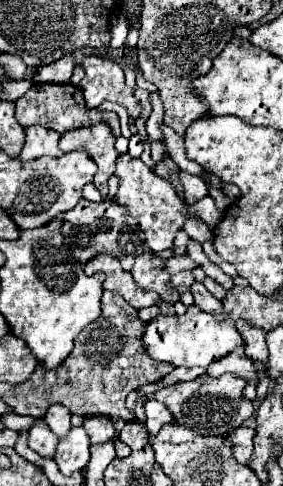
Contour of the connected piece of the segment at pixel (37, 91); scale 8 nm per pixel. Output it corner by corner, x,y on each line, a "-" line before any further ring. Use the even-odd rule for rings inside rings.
34,83
28,93
24,93
16,101
16,119
22,127
30,125
46,125
46,127
58,127
58,133
66,133
70,129
94,125
98,121
108,121
112,127
112,133
120,137
120,121
114,111
102,113
98,109
86,109
86,101
82,97
82,91
70,83
56,85
56,83

